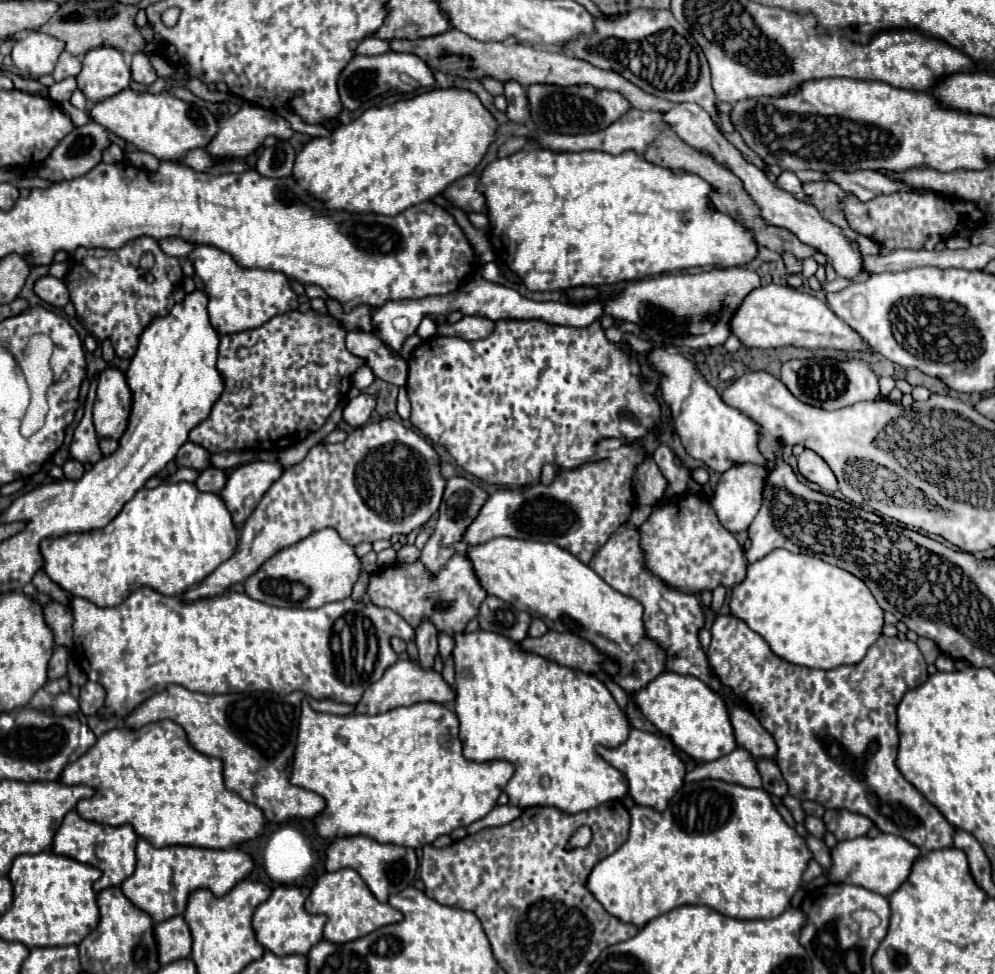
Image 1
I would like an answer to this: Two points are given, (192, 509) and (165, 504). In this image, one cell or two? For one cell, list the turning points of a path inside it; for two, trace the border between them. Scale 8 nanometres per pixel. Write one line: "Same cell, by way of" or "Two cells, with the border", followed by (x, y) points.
Same cell, by way of (179, 510)

